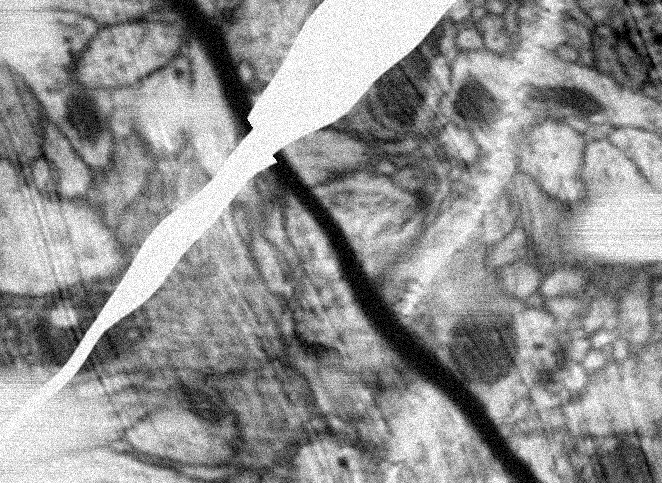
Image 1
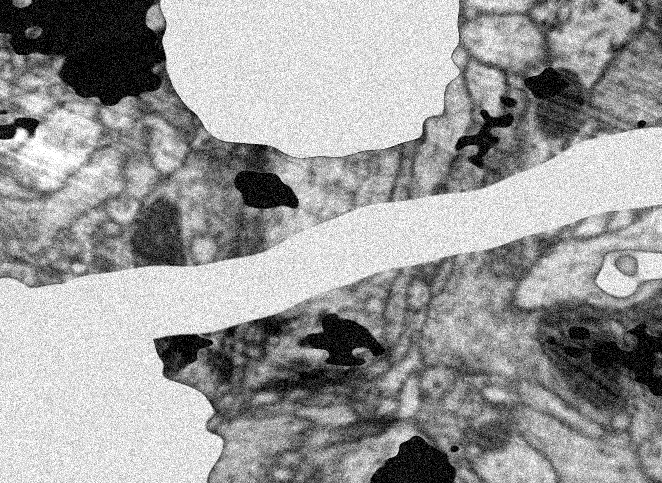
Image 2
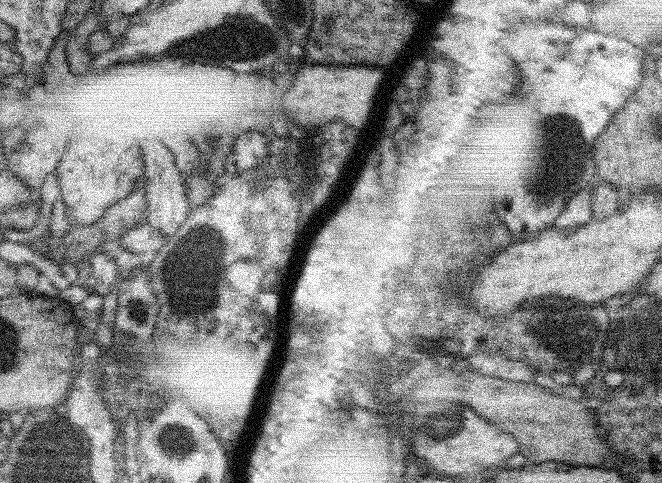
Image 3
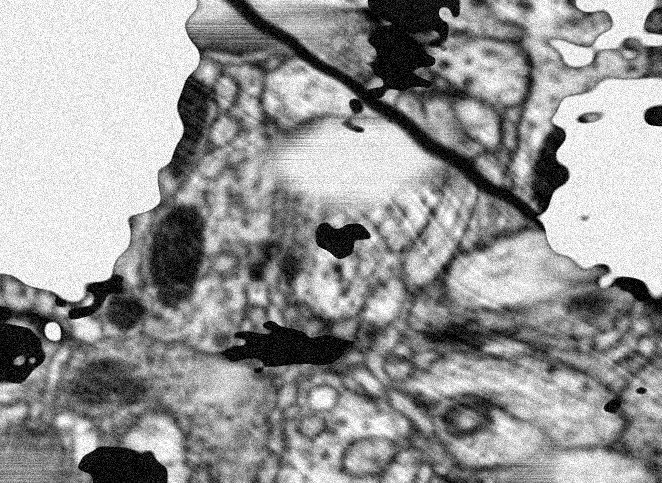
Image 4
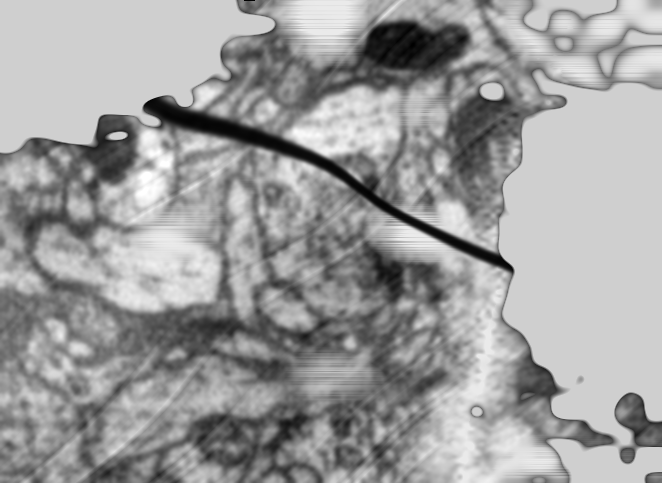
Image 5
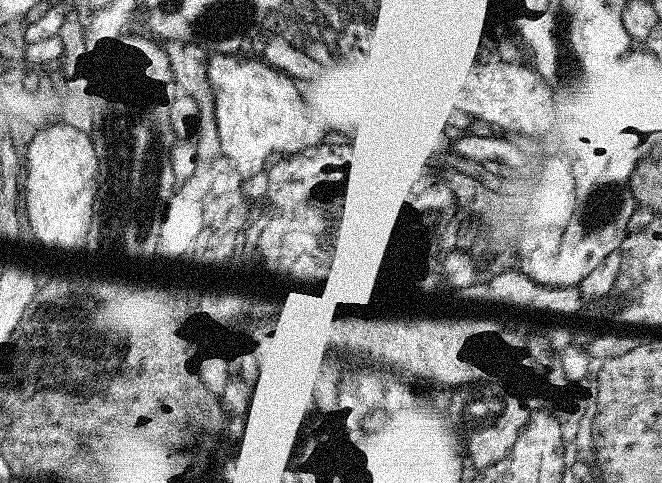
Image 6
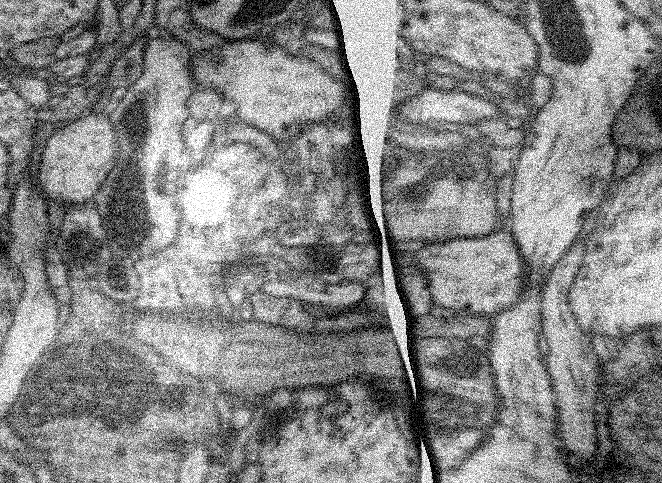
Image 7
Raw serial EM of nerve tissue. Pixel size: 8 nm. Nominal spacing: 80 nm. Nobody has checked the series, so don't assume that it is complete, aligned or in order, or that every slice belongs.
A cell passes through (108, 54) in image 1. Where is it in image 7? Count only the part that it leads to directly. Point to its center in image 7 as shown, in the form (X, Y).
(436, 22)

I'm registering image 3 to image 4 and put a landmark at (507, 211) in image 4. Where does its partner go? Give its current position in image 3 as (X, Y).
(469, 224)

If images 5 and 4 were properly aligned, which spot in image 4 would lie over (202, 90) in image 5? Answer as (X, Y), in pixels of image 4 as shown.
(441, 58)

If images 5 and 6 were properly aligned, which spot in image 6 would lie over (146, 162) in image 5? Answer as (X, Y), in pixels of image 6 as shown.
(557, 220)

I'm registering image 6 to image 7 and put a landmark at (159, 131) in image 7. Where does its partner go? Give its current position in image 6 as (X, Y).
(140, 146)

